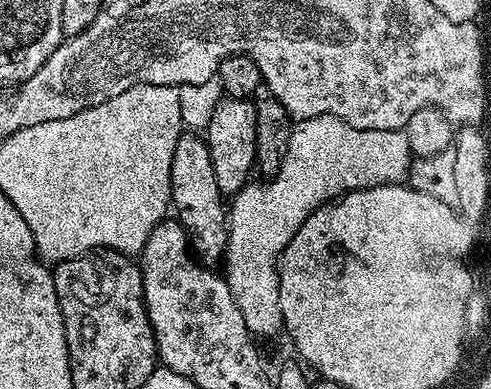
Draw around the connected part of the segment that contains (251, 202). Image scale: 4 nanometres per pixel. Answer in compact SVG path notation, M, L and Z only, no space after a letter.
M330 114L302 118L294 125L287 156L283 156L279 172L265 181L269 183L254 181L232 195L231 209L227 214L229 239L225 245L223 277L231 288L231 296L235 296L235 304L239 304L239 312L243 312L243 320L250 334L261 339L273 338L277 333L282 333L281 305L277 299L279 259L291 236L299 232L307 216L311 216L311 212L325 203L349 194L352 190L370 190L372 186L396 186L404 183L409 177L410 161L404 130L360 130Z

